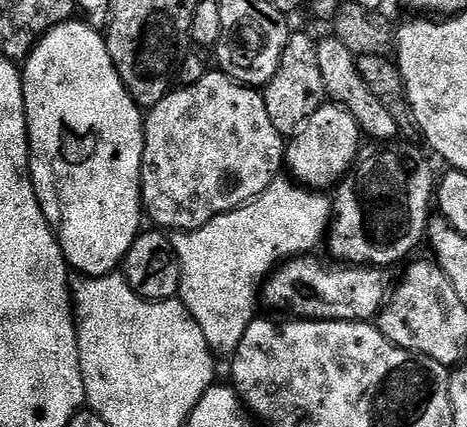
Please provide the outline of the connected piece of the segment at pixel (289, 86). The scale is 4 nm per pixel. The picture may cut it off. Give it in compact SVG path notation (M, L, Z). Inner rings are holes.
M305 32L288 34L287 44L281 53L281 61L277 65L277 73L262 88L261 94L265 101L265 109L269 109L269 117L273 126L284 137L294 136L328 102L325 81L321 78L321 65L317 61L317 42L310 39Z

